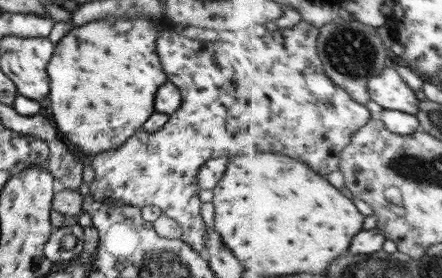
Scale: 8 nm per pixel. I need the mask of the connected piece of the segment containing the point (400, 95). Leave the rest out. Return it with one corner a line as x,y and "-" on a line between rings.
388,67
379,76
371,78
368,88
371,99
384,109
395,109
418,115
420,101
417,99
417,94
395,69

